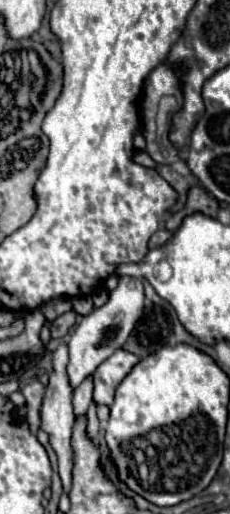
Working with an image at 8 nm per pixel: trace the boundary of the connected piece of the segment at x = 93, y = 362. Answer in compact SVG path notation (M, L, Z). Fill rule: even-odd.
M121 276L119 286L109 294L109 300L105 306L95 308L89 316L83 316L79 326L69 336L69 364L67 364L67 376L71 388L77 388L85 378L89 378L97 366L107 360L115 350L119 350L125 340L129 338L131 330L143 314L145 294L143 284L139 278Z

